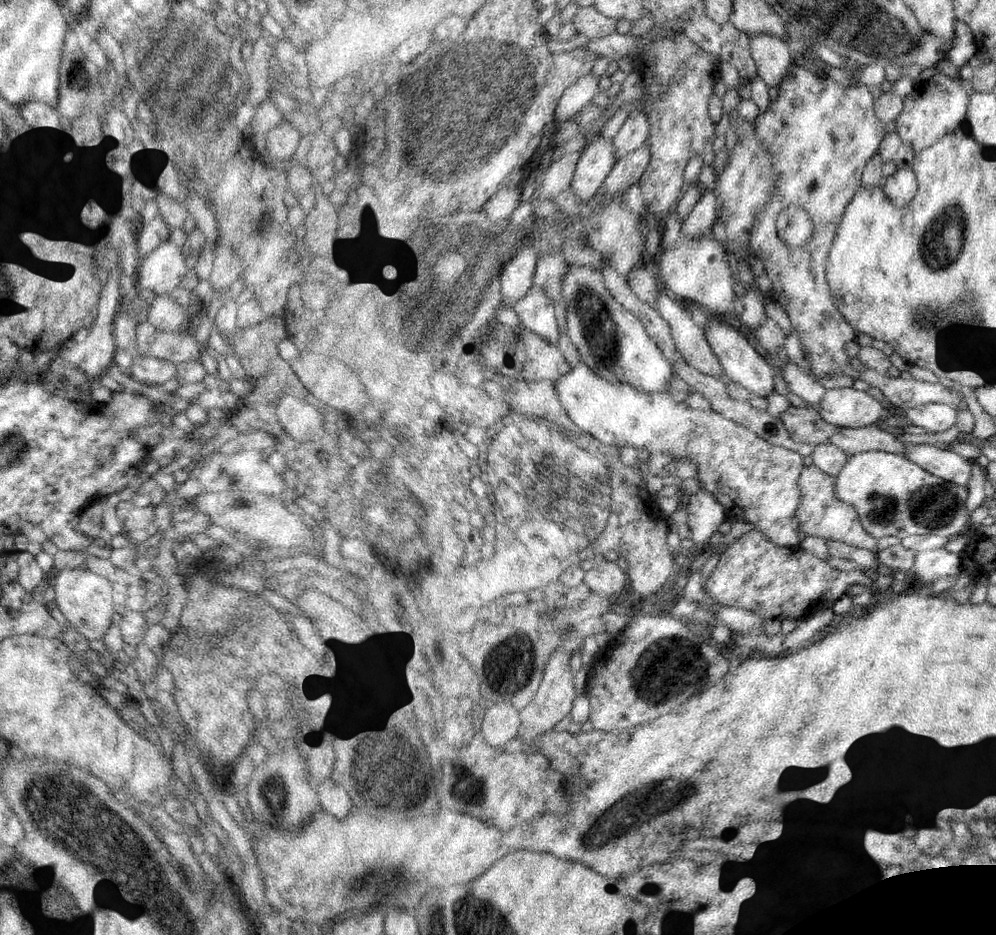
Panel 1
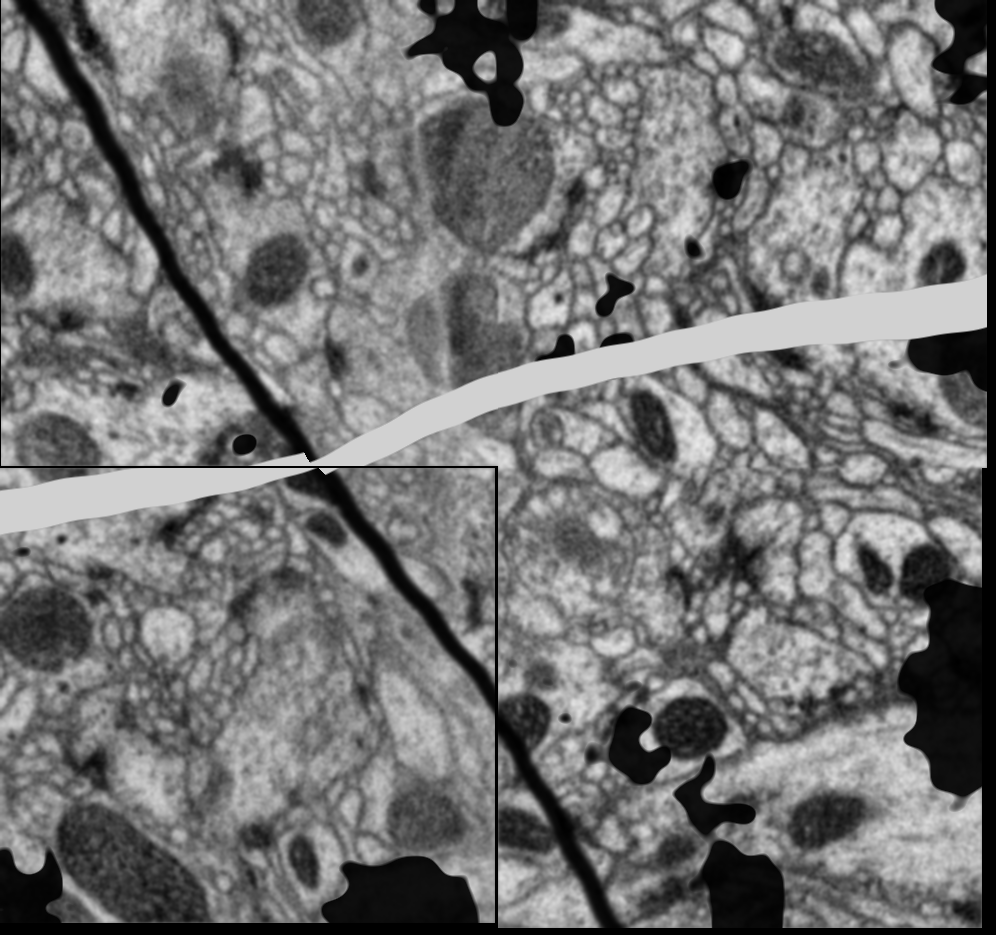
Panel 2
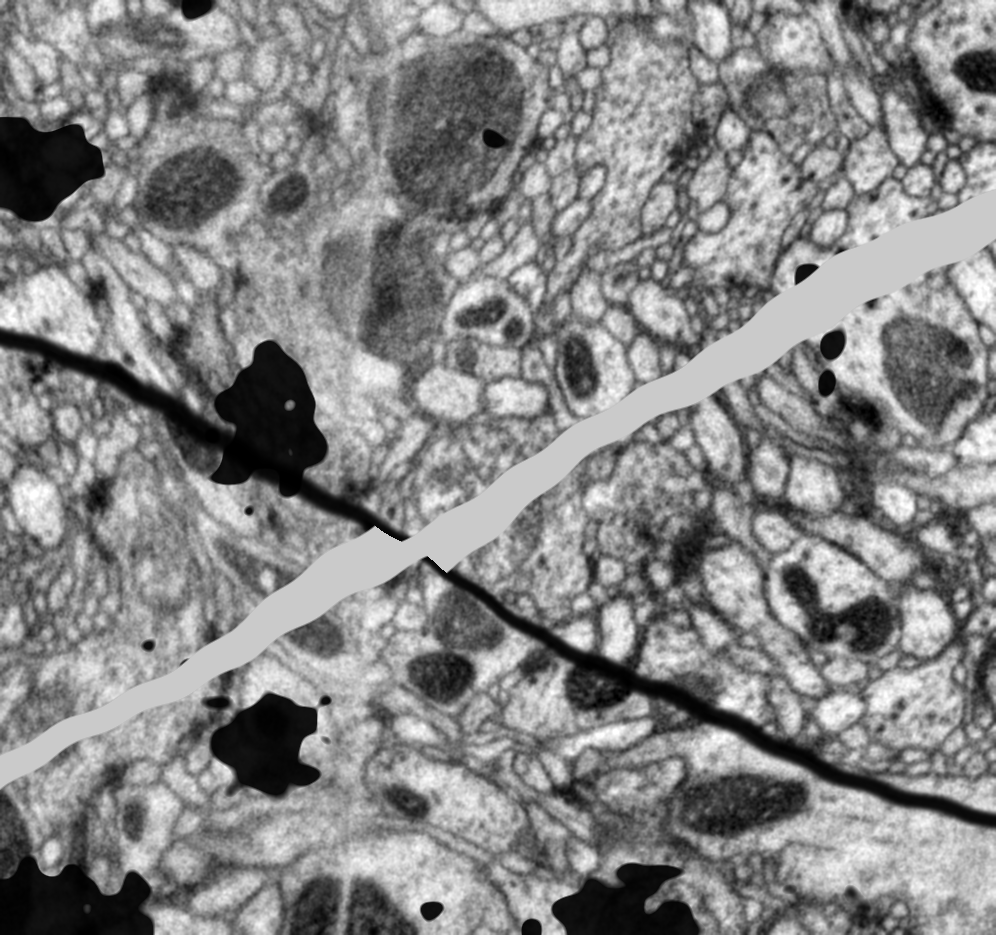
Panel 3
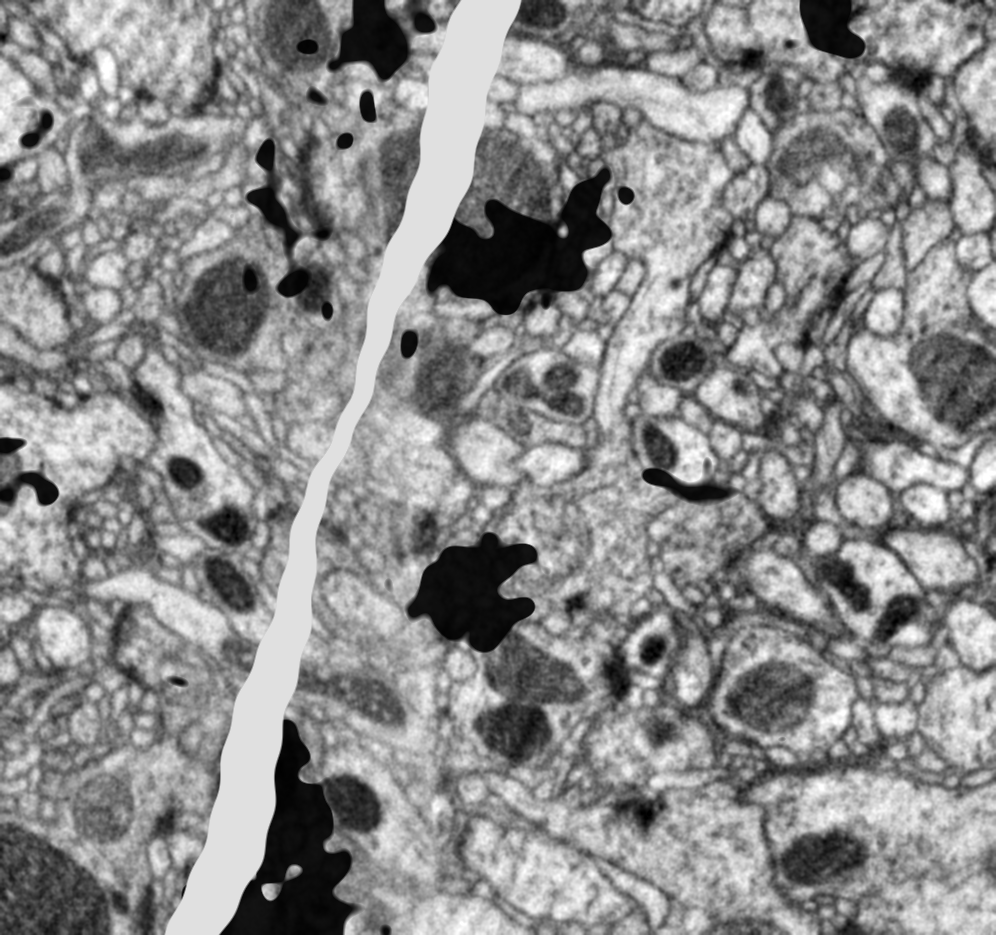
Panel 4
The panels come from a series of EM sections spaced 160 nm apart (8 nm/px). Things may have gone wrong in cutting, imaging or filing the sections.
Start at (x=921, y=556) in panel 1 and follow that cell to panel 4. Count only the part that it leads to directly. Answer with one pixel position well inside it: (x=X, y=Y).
(x=901, y=722)

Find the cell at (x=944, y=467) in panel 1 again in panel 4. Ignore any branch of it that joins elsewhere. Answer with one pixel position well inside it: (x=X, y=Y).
(x=981, y=638)

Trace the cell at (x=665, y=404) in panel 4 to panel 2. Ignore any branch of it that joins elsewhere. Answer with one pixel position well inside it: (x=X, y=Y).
(x=658, y=313)

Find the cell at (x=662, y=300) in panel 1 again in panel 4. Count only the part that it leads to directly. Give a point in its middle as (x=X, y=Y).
(x=729, y=440)

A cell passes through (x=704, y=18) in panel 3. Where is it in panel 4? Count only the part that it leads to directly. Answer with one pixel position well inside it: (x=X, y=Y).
(x=756, y=140)

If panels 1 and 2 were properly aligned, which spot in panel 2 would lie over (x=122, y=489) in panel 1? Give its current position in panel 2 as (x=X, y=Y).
(x=204, y=512)

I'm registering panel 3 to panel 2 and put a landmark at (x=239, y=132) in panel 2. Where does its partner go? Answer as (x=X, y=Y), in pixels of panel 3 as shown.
(x=190, y=45)

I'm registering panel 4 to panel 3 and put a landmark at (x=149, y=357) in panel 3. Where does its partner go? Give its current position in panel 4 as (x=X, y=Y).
(x=207, y=455)

